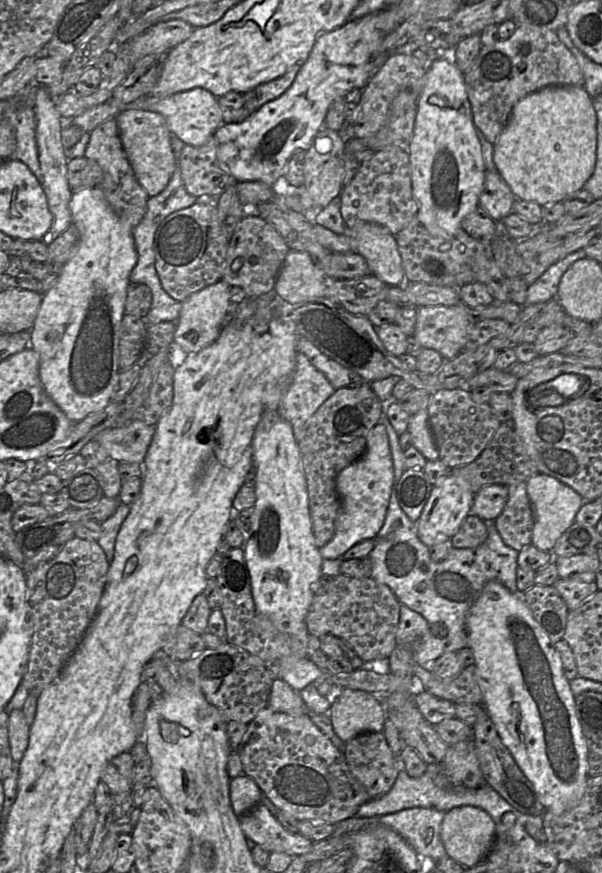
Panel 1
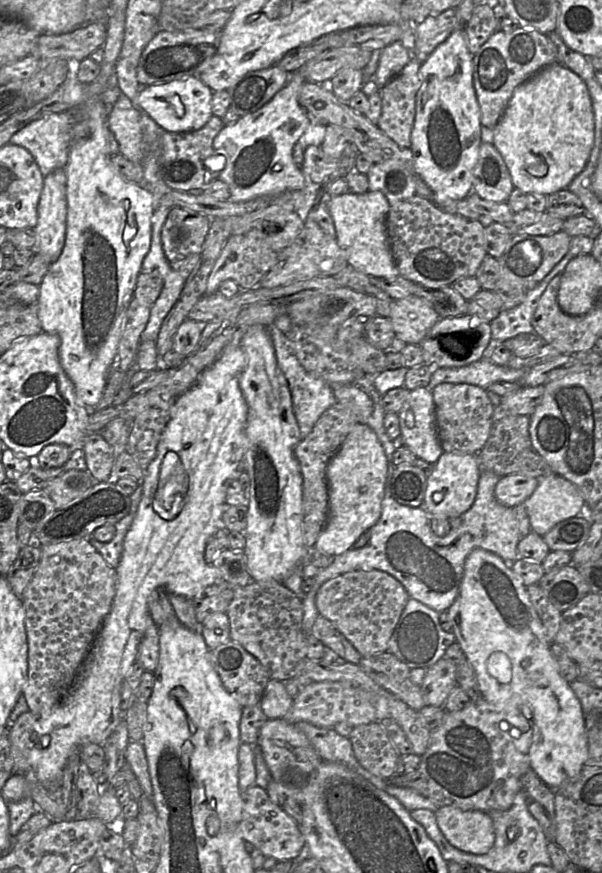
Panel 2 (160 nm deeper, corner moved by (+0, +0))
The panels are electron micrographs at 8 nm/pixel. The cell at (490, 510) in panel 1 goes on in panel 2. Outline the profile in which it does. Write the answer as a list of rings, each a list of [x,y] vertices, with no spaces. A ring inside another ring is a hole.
[[[520,474],[501,477],[495,487],[495,497],[506,507],[515,508],[533,494],[539,479]]]

